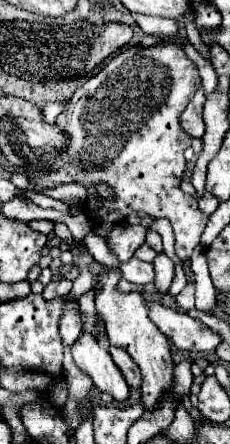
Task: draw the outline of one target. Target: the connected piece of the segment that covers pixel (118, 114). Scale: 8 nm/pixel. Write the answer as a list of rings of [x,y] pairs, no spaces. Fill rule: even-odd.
[[[167,38],[161,44],[141,48],[141,46],[127,46],[115,56],[111,56],[103,68],[91,76],[85,84],[81,84],[73,98],[69,100],[63,114],[59,114],[59,124],[69,132],[69,152],[45,152],[43,158],[47,162],[47,176],[45,182],[37,182],[37,186],[53,188],[61,182],[81,182],[89,186],[89,198],[85,202],[85,210],[93,226],[97,222],[119,224],[129,214],[145,212],[153,218],[167,218],[173,226],[175,234],[175,252],[179,260],[187,260],[191,252],[199,246],[199,238],[205,230],[209,216],[199,210],[197,200],[185,194],[179,184],[185,174],[185,148],[191,146],[191,136],[181,128],[179,116],[193,98],[193,94],[201,88],[201,76],[195,66],[185,54],[187,38]],[[93,182],[107,182],[115,190],[113,202],[103,202],[101,206],[93,204],[95,188]]]

